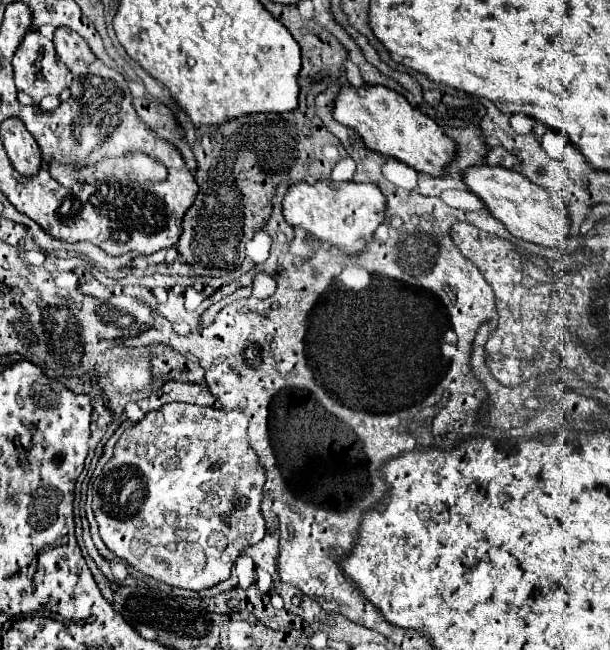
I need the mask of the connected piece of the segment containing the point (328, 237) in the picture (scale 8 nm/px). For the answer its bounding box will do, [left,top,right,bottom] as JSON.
[283,181,385,257]

